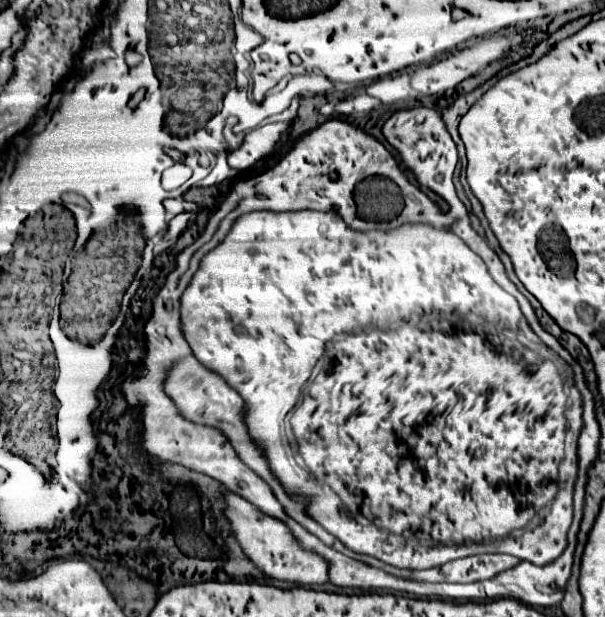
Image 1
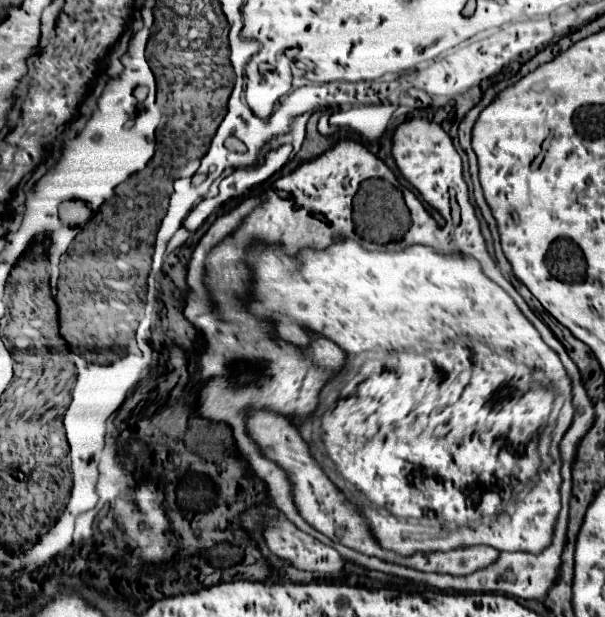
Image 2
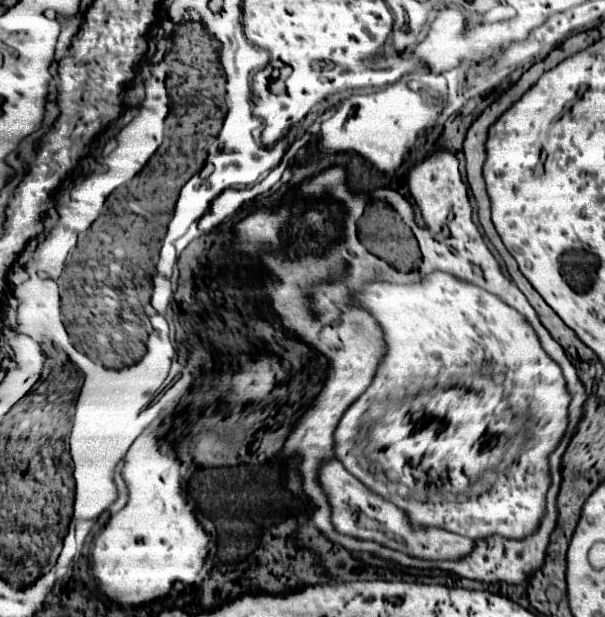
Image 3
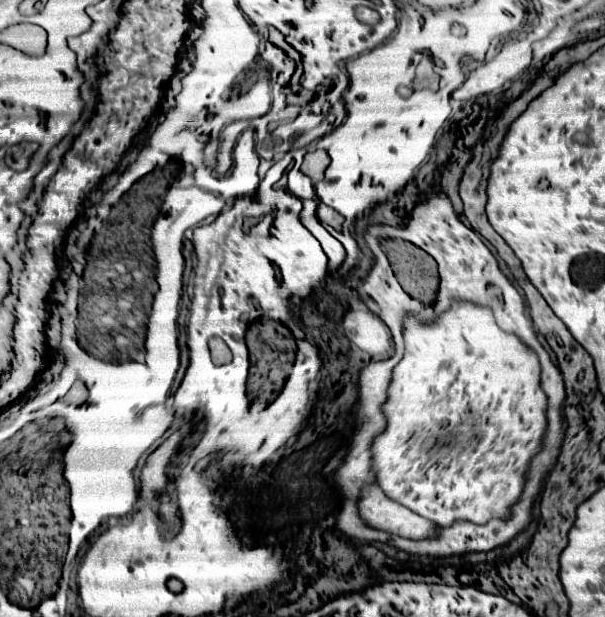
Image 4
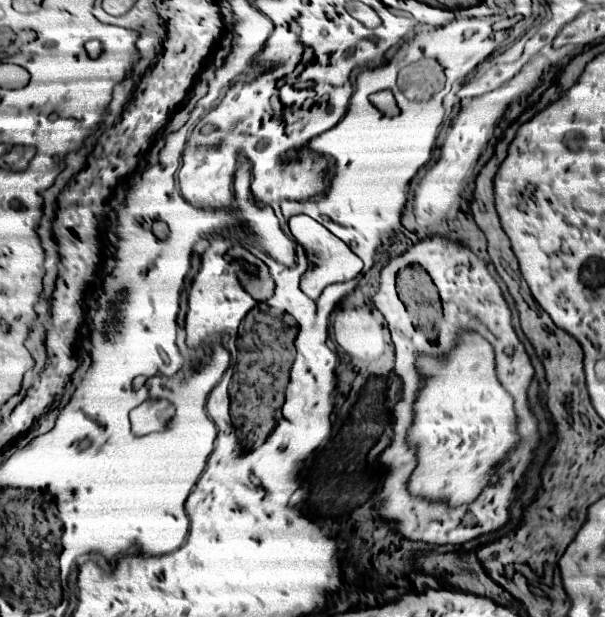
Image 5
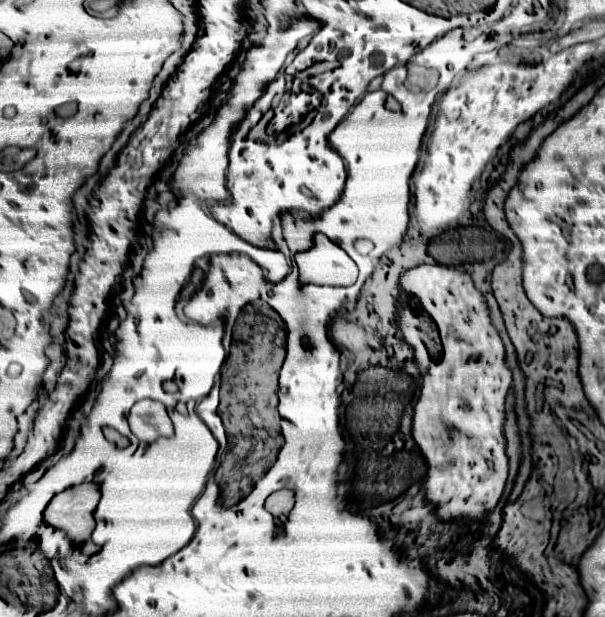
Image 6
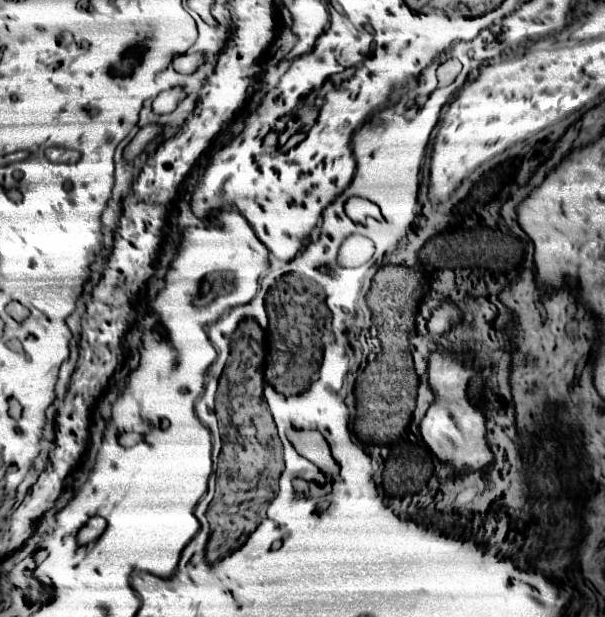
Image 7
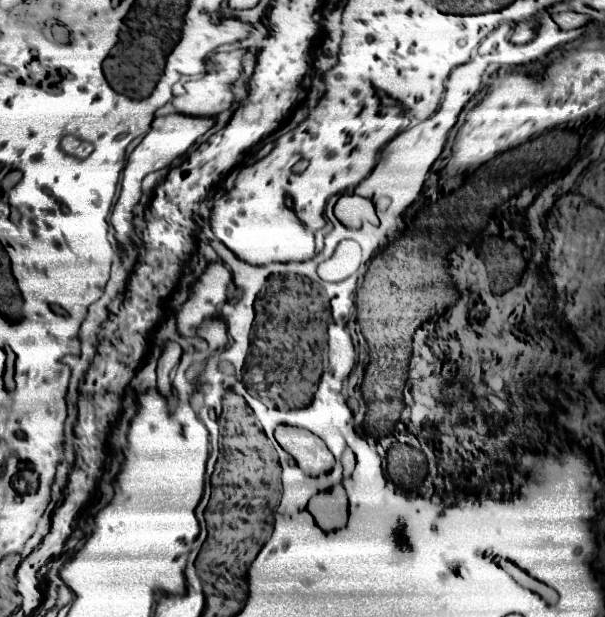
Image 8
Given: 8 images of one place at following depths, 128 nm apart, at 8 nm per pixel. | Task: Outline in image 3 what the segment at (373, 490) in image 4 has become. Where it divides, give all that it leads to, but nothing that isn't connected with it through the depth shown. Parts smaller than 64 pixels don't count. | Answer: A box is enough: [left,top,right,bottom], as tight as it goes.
[318,460,474,560]

